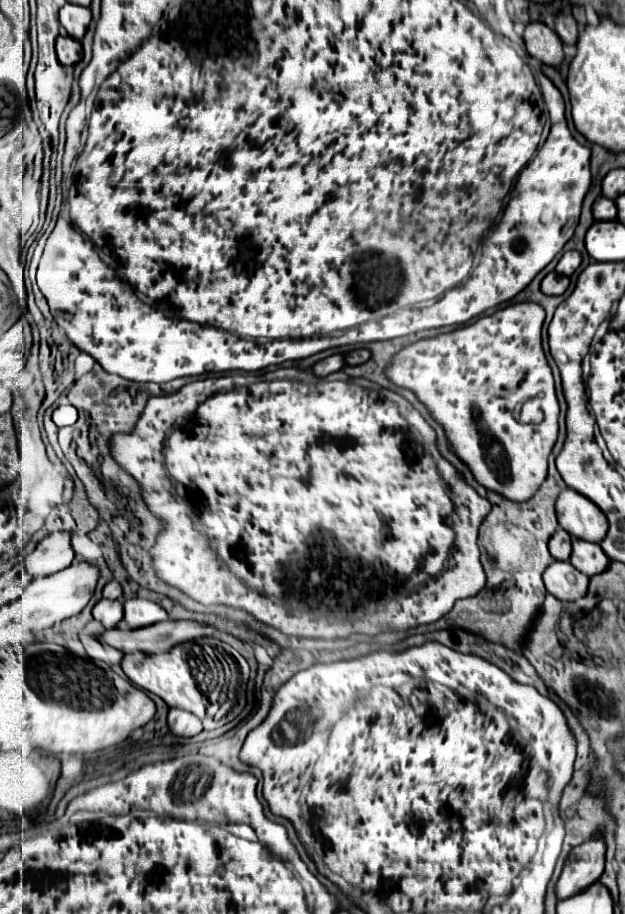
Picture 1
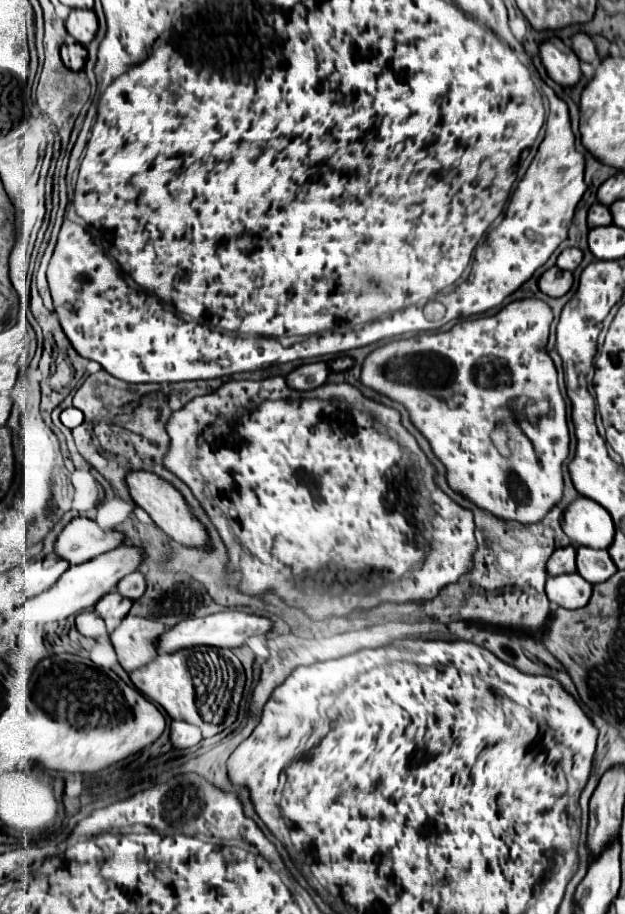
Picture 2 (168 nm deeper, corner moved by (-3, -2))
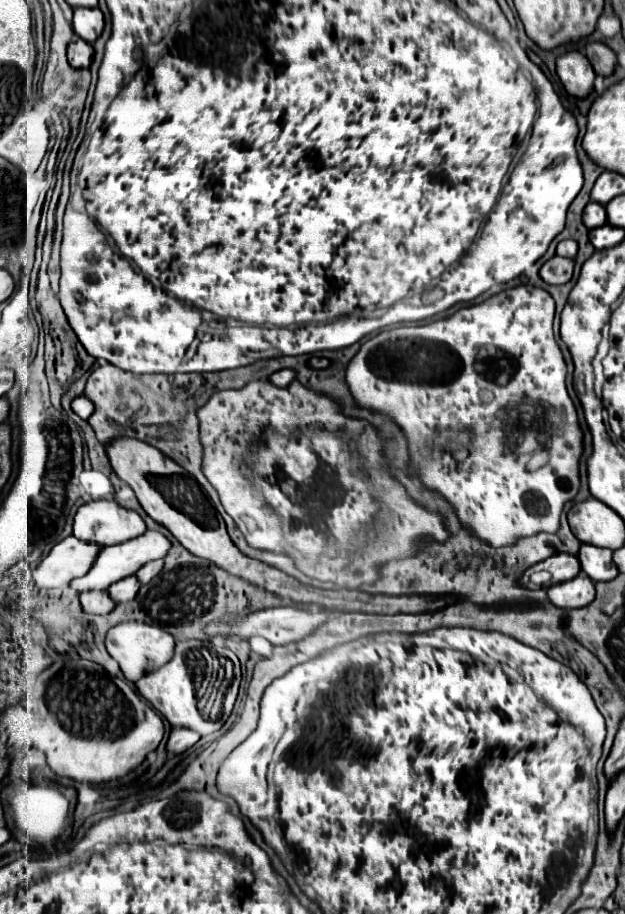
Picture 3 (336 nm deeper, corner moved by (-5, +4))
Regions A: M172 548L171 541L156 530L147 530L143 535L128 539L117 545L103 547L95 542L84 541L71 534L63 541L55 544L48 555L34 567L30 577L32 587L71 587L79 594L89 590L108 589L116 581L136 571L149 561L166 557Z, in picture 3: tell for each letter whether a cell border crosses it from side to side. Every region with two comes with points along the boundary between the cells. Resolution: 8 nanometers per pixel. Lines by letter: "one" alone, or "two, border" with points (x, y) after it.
A: two, border (103, 547), (89, 569), (82, 576), (76, 577), (69, 585)

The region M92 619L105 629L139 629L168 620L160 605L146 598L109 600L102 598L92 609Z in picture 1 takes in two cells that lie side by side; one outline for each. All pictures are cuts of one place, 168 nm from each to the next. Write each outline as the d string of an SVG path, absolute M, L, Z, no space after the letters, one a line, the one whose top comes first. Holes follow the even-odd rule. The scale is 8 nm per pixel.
M122 597L124 615L116 629L139 629L168 620L168 615L160 605L146 598Z
M102 598L92 609L92 619L101 623L105 629L114 629L122 622L124 609L122 600Z

